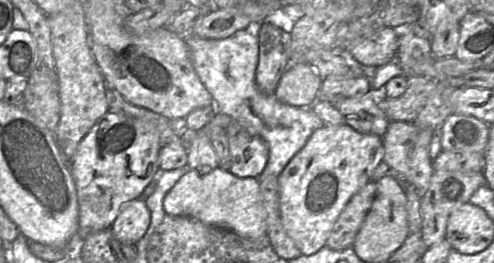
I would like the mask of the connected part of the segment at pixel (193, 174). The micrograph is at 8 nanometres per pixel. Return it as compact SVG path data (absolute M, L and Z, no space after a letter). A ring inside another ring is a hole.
M220 167L208 173L190 169L166 194L163 209L166 215L192 217L206 225L231 230L243 238L267 236L266 211L258 178L238 177Z

